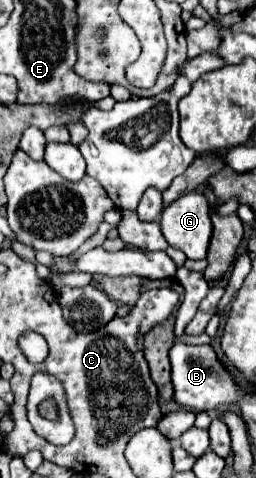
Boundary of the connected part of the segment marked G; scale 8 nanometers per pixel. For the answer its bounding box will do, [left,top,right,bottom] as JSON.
[161,192,213,258]

